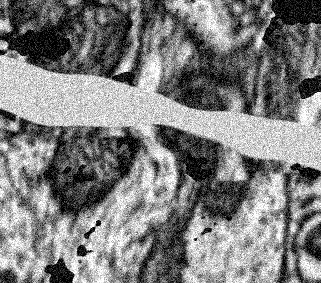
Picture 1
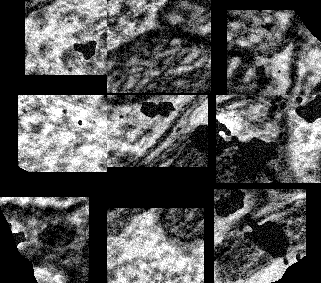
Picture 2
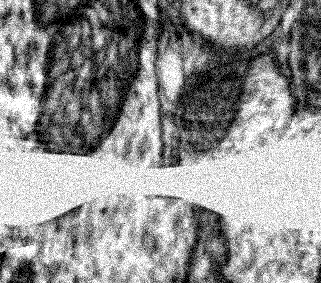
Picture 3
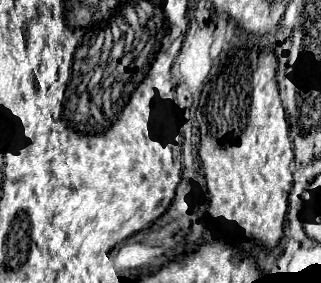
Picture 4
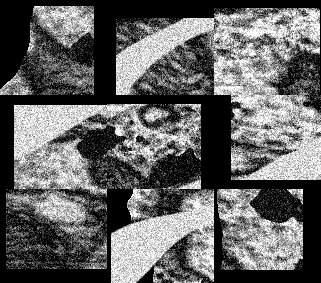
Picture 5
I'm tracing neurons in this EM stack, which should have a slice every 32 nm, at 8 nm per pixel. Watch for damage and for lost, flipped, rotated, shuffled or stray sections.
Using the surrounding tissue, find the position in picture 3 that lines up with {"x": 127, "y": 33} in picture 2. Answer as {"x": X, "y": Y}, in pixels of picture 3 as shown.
{"x": 36, "y": 78}

